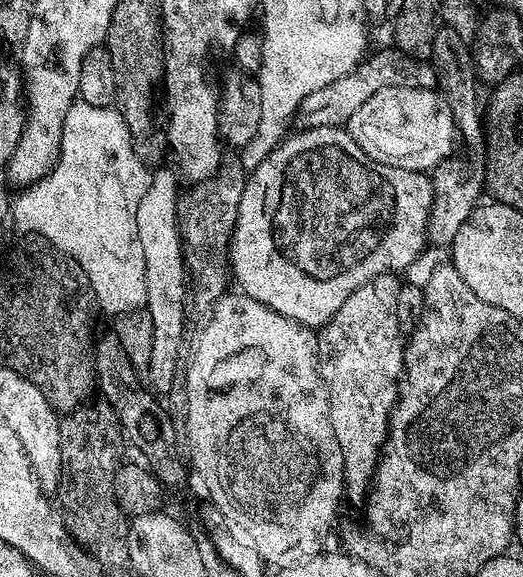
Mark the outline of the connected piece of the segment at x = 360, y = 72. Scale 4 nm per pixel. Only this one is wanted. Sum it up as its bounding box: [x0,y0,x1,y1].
[291,51,437,128]

